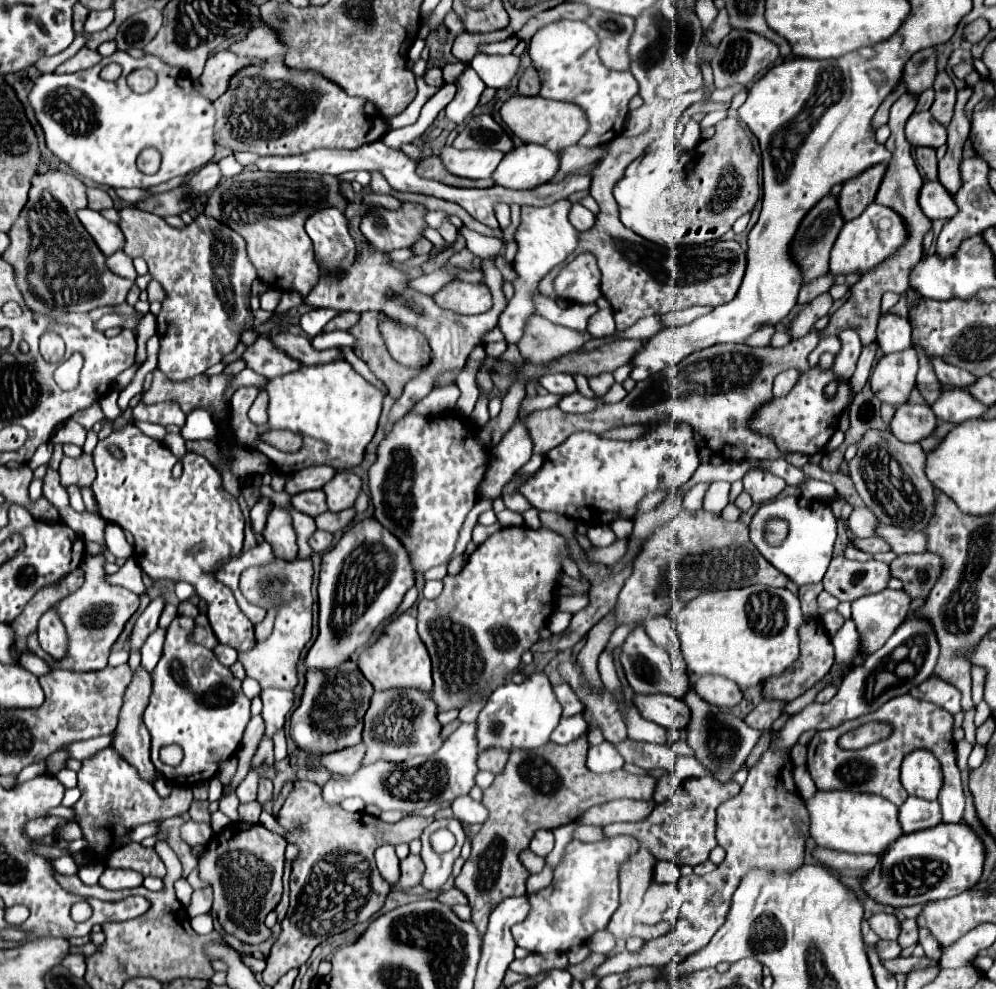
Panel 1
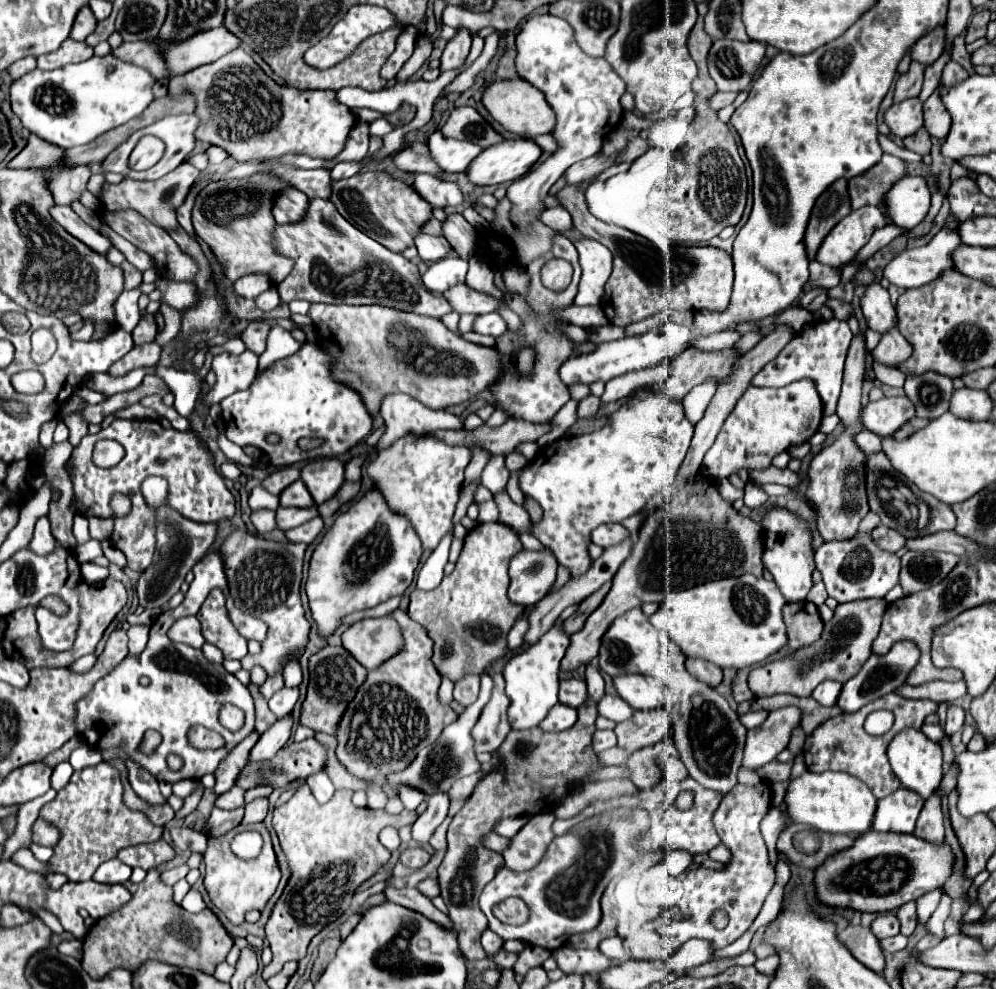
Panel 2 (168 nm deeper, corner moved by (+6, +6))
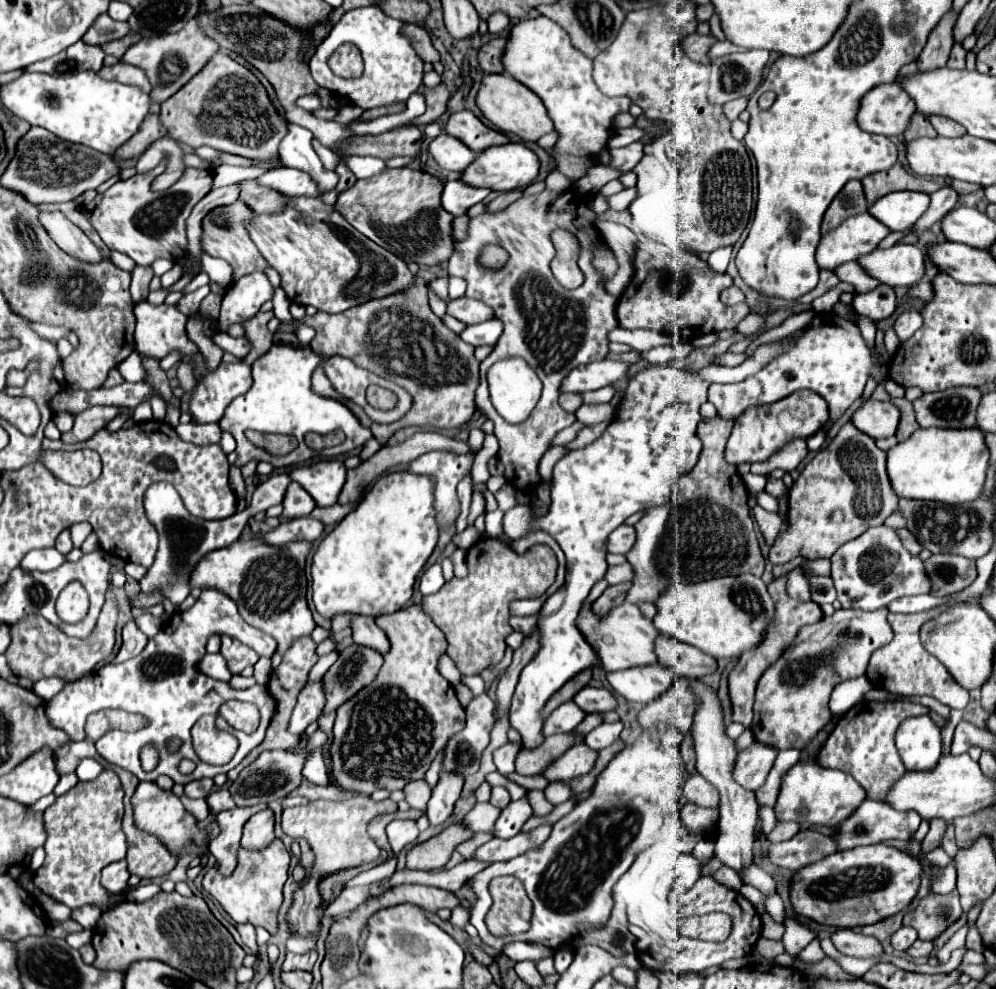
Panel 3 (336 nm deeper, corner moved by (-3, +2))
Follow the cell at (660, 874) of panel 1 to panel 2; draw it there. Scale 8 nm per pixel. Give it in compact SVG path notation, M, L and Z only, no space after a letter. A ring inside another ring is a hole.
M669 850L669 852L665 854L667 870L669 870L673 876L679 876L691 862L693 862L693 854L687 852L687 850Z

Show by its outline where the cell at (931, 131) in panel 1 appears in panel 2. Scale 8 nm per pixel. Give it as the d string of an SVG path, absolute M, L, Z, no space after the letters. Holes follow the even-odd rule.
M909 98L899 104L891 104L885 114L883 122L889 126L891 134L905 138L917 132L917 128L923 128L923 112L921 112L921 100Z

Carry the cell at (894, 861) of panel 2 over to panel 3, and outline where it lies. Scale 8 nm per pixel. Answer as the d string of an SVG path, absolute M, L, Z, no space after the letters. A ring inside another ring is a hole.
M884 844L858 846L836 852L820 862L814 862L796 872L790 888L790 898L796 914L812 918L820 924L854 928L876 924L900 910L906 910L920 888L924 874L922 860Z

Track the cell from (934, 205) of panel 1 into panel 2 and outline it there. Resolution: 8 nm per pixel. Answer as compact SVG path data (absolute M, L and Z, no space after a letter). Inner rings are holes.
M905 176L905 180L895 182L883 196L881 204L889 220L907 230L915 228L929 212L931 192L923 176Z

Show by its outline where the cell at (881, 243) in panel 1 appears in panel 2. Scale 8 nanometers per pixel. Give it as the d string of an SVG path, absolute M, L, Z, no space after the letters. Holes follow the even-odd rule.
M863 206L847 214L823 240L815 260L827 266L843 266L867 244L875 228L885 226L885 216L877 206Z

